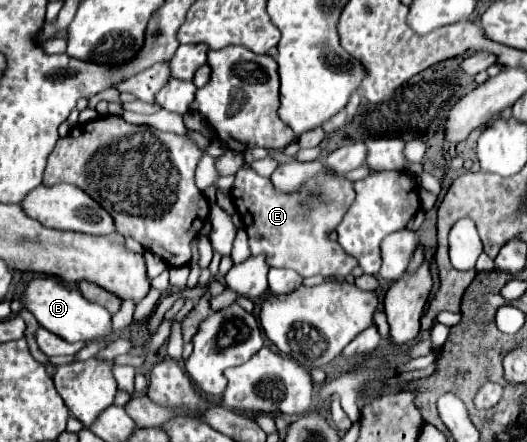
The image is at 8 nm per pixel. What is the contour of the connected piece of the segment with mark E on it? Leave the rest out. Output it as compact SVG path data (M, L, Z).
M249 165L241 167L241 177L235 177L235 183L231 187L231 199L235 209L239 211L245 231L249 235L249 247L251 255L265 255L265 261L269 267L285 267L297 271L301 277L311 275L323 275L323 277L347 277L351 269L357 265L357 259L347 255L337 241L329 237L329 233L341 223L345 211L355 199L353 183L335 175L319 175L315 179L309 179L307 187L299 193L279 193L273 189L271 181L267 177L257 175Z

